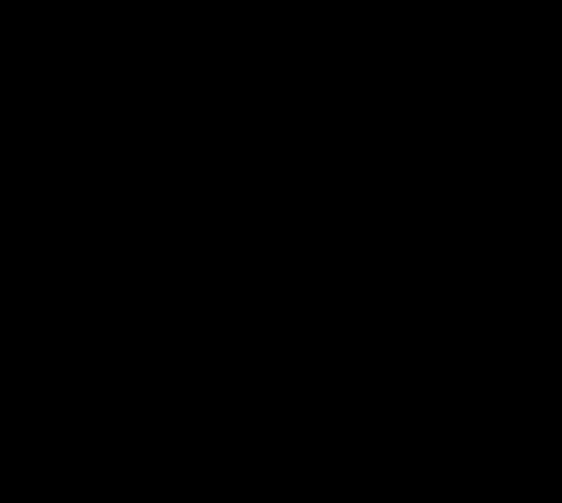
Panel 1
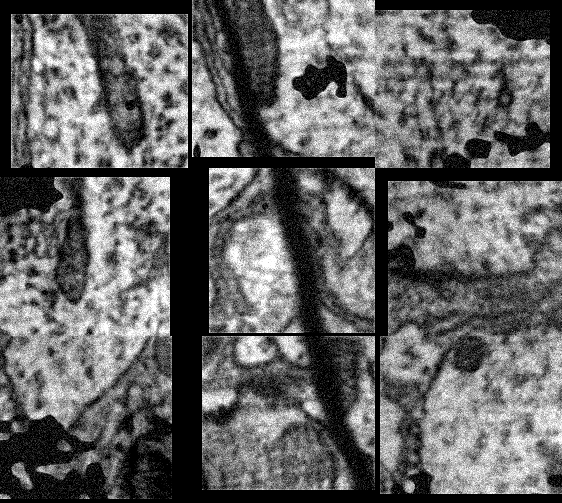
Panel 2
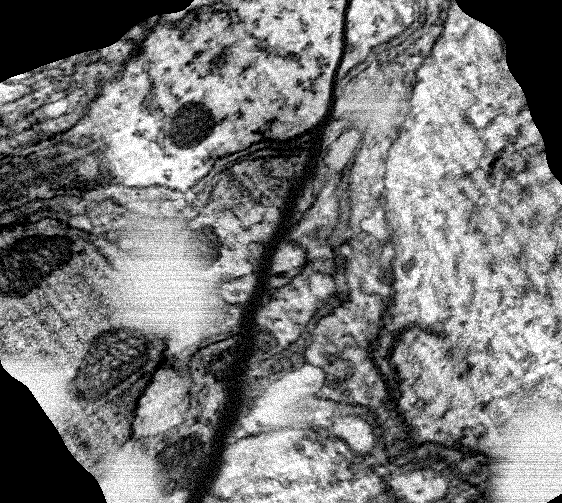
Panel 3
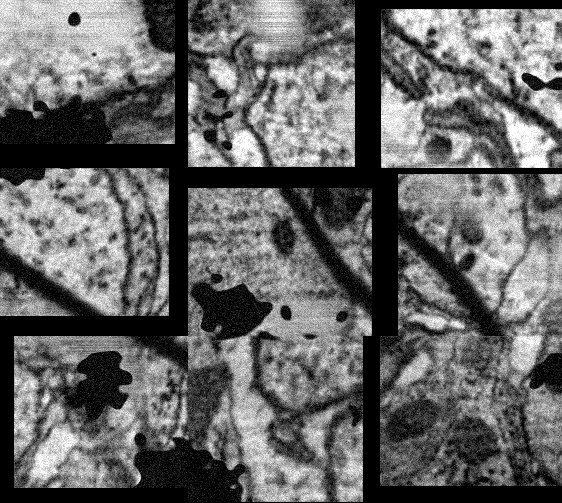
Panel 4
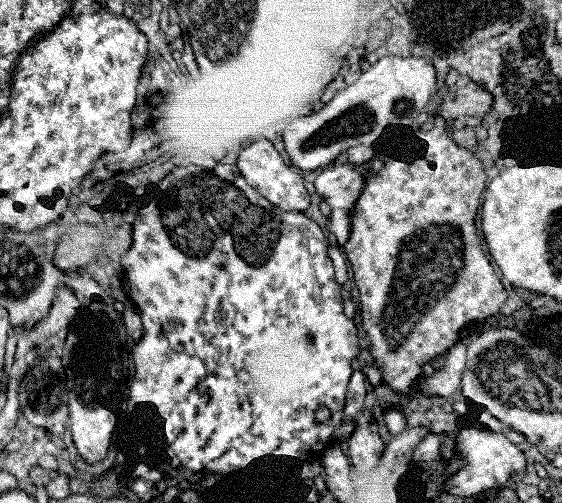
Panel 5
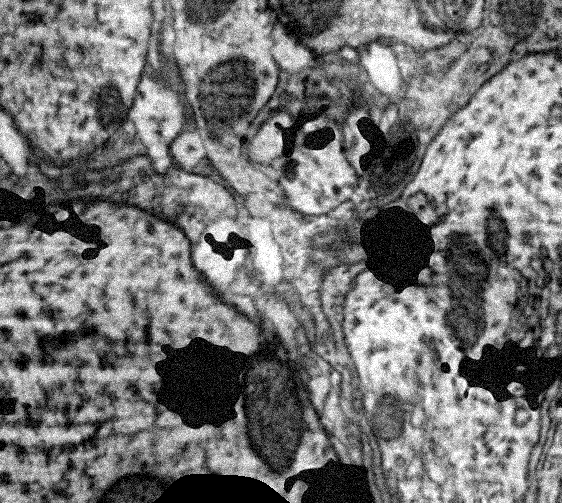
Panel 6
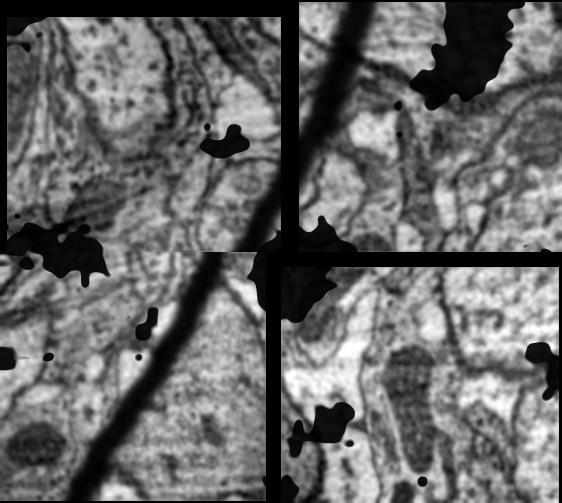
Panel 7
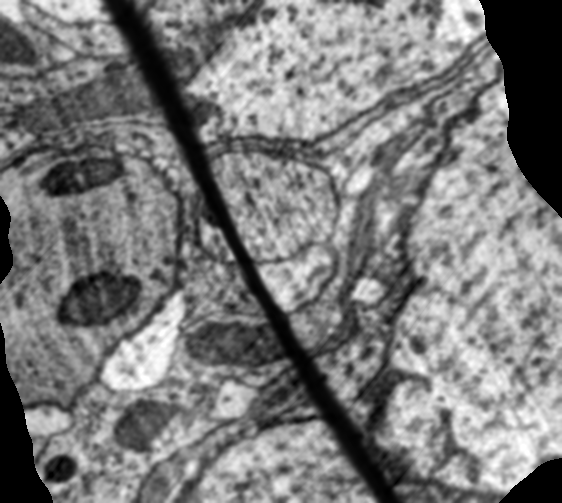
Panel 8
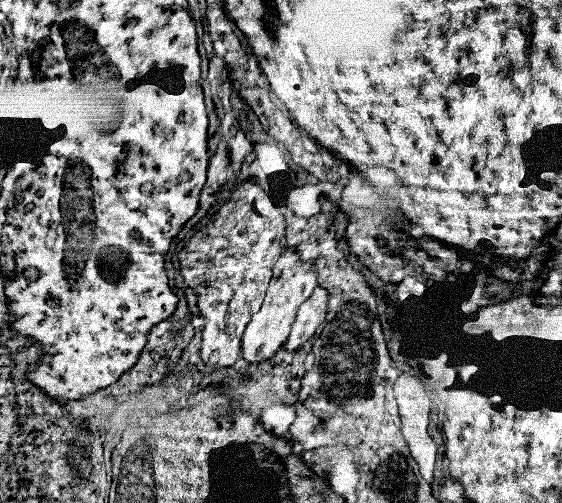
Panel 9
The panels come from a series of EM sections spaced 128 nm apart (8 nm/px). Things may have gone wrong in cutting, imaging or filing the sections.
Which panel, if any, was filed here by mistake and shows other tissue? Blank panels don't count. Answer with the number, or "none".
5

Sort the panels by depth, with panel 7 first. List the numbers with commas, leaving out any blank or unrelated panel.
7, 4, 8, 3, 9, 2, 6

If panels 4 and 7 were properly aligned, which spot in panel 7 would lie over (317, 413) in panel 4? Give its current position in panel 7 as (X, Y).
(504, 411)

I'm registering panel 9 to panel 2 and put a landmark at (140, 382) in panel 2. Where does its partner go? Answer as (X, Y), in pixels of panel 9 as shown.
(136, 393)

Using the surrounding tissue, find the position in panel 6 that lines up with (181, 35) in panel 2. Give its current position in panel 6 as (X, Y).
(391, 487)

